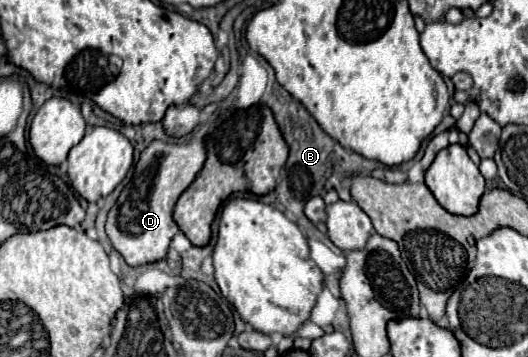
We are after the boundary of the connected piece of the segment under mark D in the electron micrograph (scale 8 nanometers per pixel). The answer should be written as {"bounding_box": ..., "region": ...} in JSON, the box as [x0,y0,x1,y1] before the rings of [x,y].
{"bounding_box":[106,139,206,267],"region":[[[198,139],[192,143],[164,143],[152,141],[142,153],[134,167],[130,183],[120,193],[116,205],[110,209],[106,221],[106,233],[114,249],[132,267],[164,259],[172,237],[178,233],[178,225],[172,219],[172,209],[178,197],[196,179],[198,171],[206,161],[206,141]]]}

